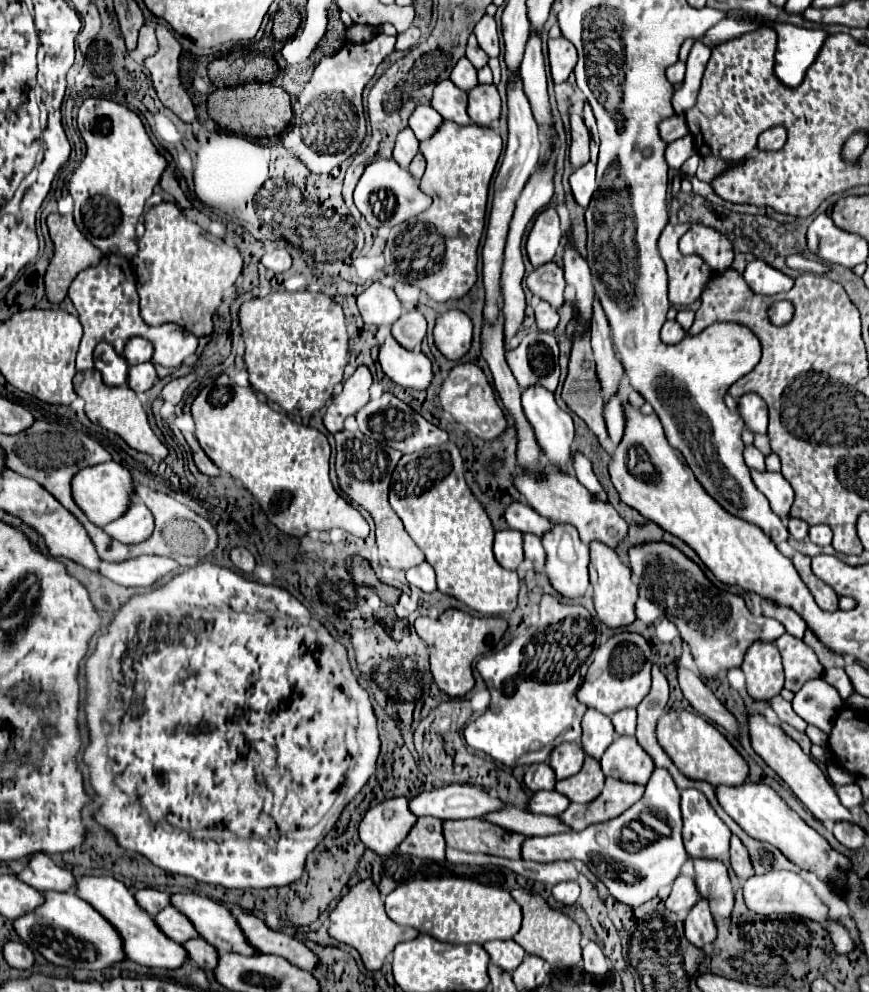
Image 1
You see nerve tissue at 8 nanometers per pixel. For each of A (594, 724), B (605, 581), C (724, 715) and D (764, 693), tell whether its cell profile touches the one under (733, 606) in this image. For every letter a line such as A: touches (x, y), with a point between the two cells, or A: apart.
A: apart
B: touches (634, 580)
C: touches (701, 677)
D: touches (750, 646)

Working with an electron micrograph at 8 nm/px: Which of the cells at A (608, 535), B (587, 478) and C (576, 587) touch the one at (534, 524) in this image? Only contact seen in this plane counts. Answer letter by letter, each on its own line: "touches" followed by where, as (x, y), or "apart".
A: touches (536, 512)
B: apart
C: touches (547, 531)

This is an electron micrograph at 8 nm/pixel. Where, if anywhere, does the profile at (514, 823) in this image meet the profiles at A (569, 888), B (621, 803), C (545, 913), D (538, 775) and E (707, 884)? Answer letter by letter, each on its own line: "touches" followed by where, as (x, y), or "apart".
A: apart
B: touches (563, 823)
C: apart
D: apart
E: apart

